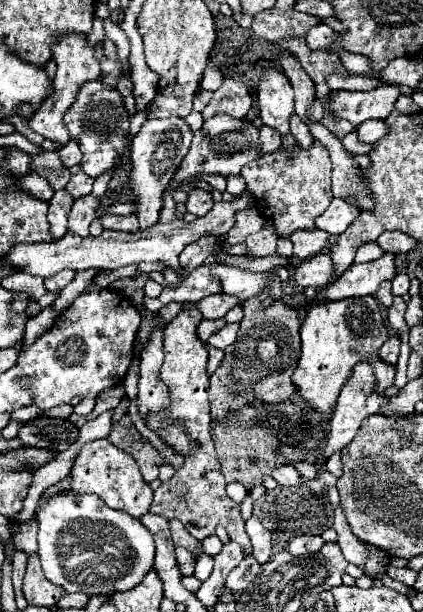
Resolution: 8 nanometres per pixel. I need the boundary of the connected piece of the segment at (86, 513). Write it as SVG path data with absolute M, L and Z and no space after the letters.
M60 492L46 504L42 504L36 510L36 518L40 524L38 532L38 556L42 562L42 570L46 578L58 586L62 586L66 592L84 592L88 596L96 594L114 594L114 592L126 592L142 582L142 578L152 570L154 566L154 536L146 526L142 526L140 520L132 518L126 512L108 508L98 496L94 494L66 494Z

